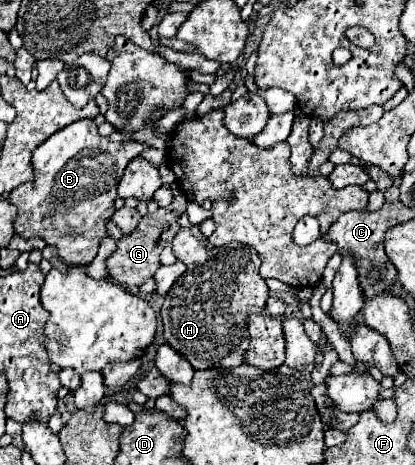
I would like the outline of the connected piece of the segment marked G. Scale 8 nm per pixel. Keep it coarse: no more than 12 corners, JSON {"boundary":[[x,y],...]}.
{"boundary":[[176,182],[166,208],[140,218],[104,260],[108,278],[140,286],[180,228],[188,200]]}

